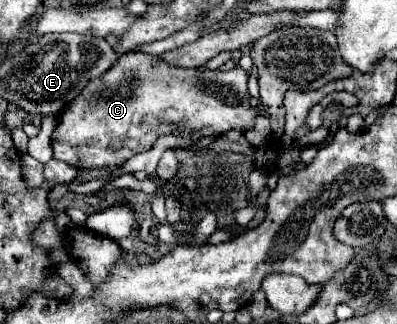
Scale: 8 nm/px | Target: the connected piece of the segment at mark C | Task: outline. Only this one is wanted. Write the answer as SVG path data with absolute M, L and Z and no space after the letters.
M128 53L124 55L108 73L104 73L98 79L92 79L86 89L62 111L60 125L52 133L52 149L54 159L68 161L76 169L90 169L100 167L103 169L115 169L130 159L130 155L136 155L140 151L146 151L152 147L152 143L160 135L182 135L182 137L206 137L206 135L218 135L226 133L230 129L250 129L254 111L248 103L248 73L244 73L240 67L234 67L232 71L198 71L198 69L174 69L170 65L164 65L152 55L144 53Z

